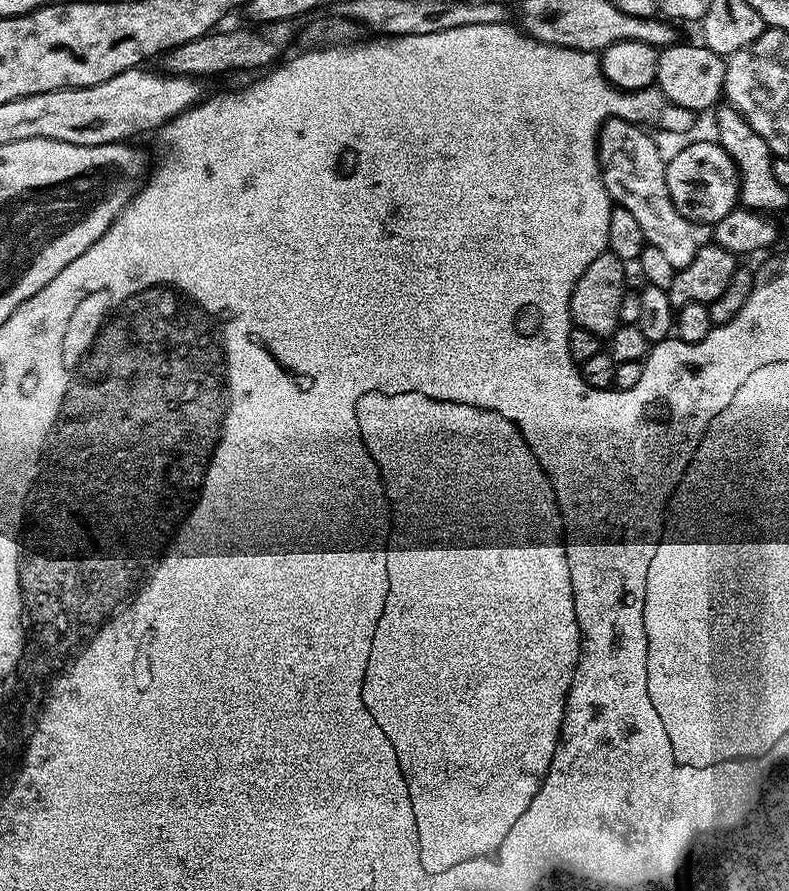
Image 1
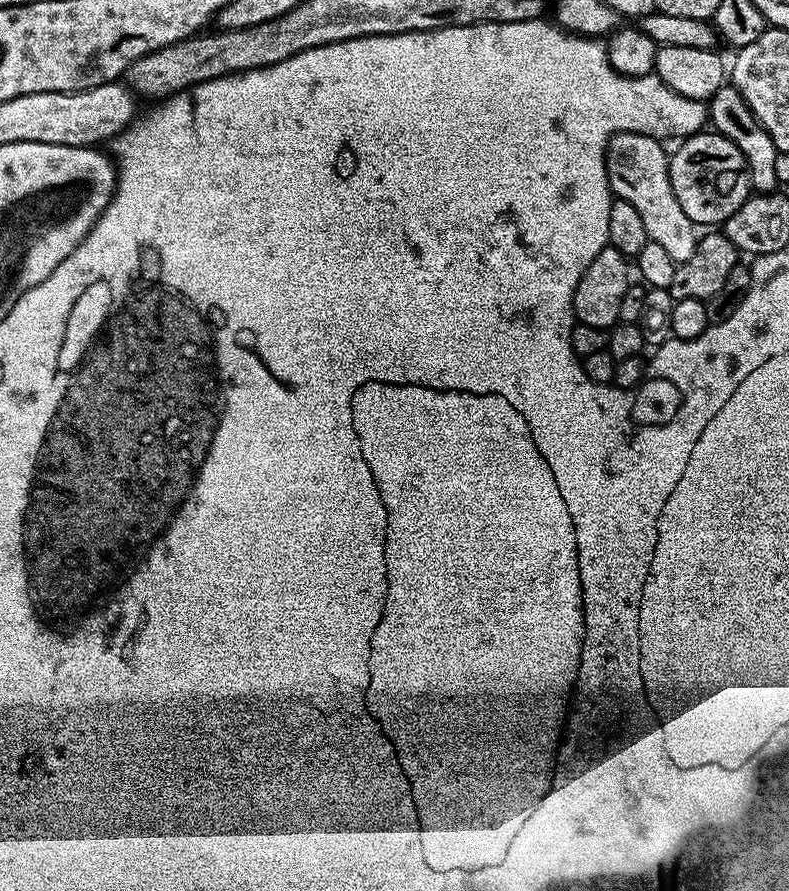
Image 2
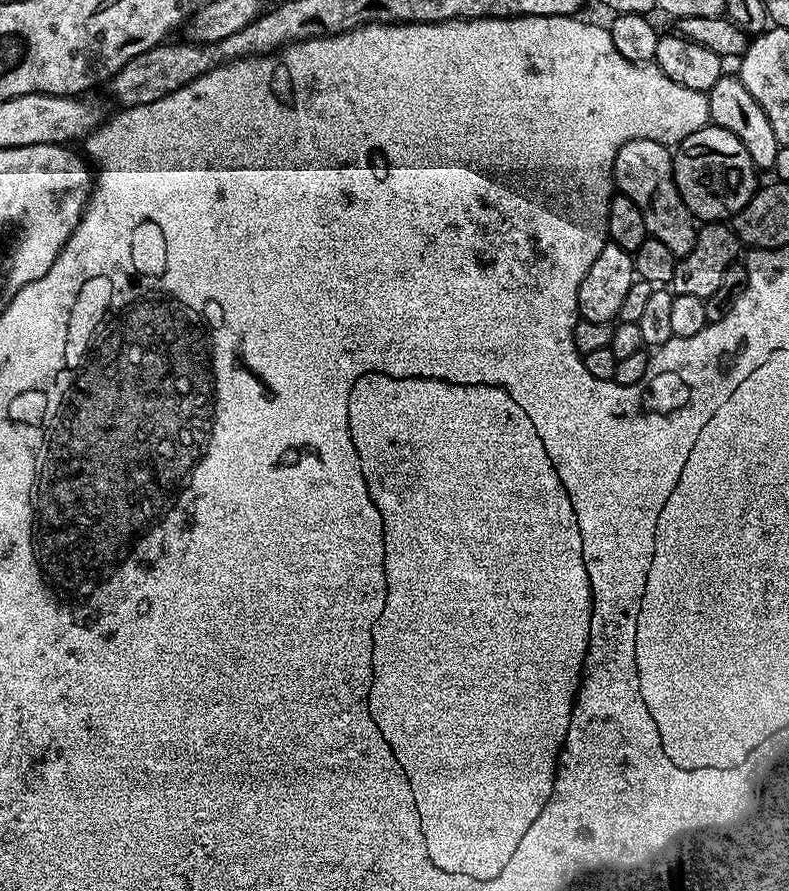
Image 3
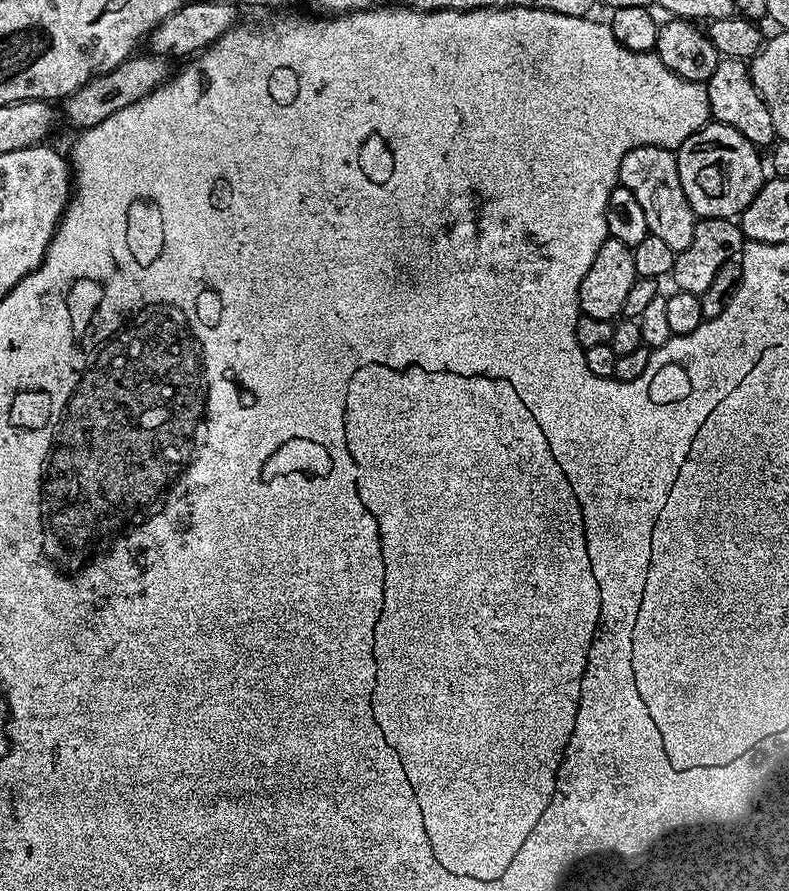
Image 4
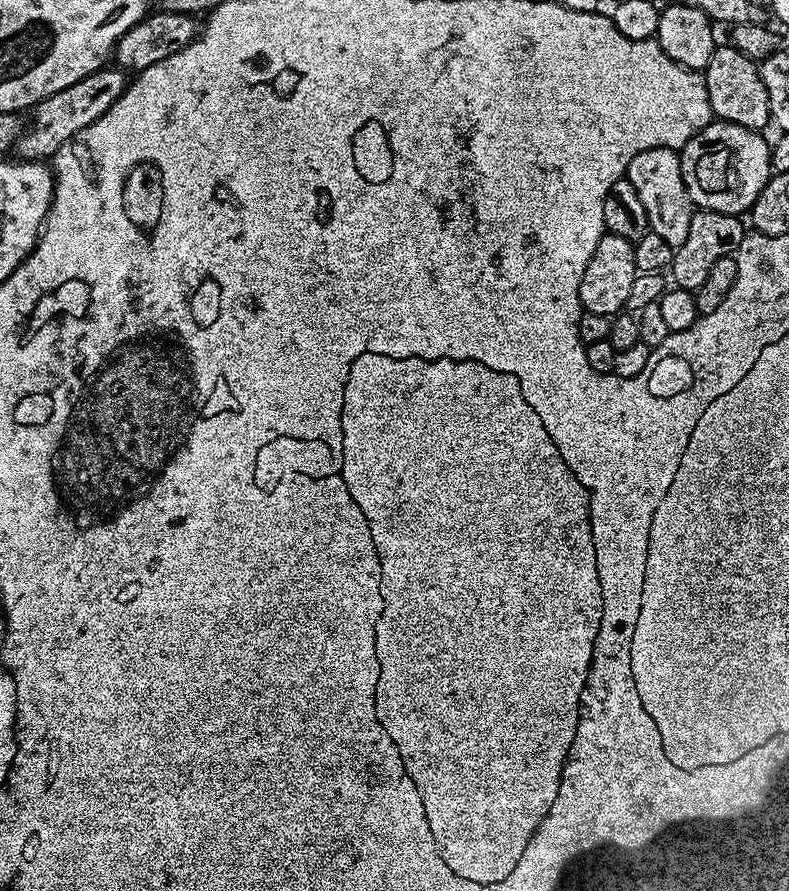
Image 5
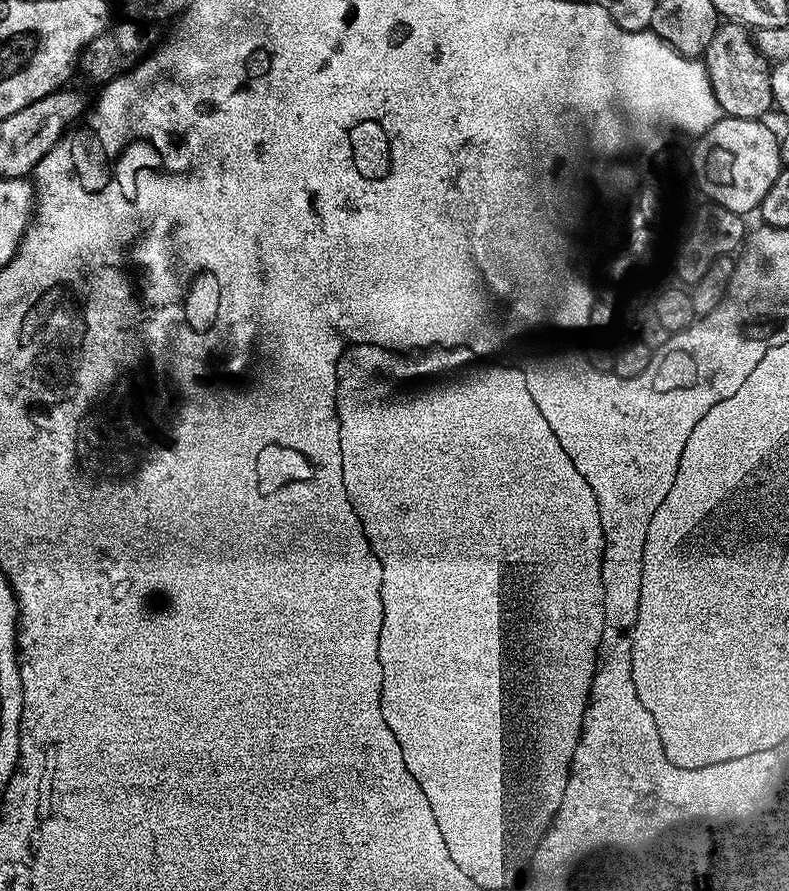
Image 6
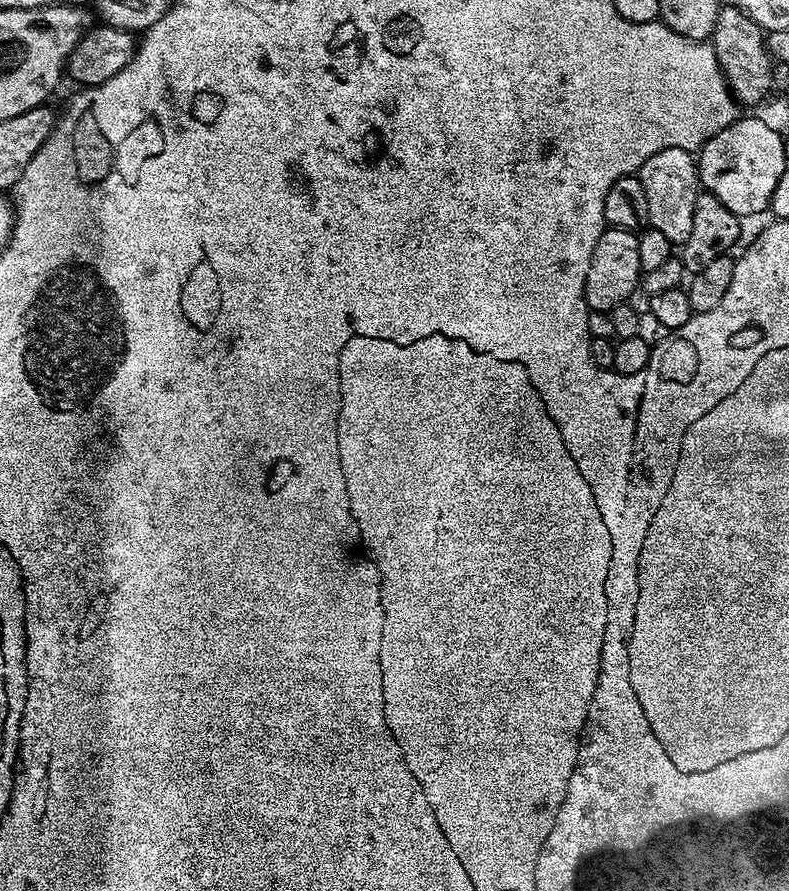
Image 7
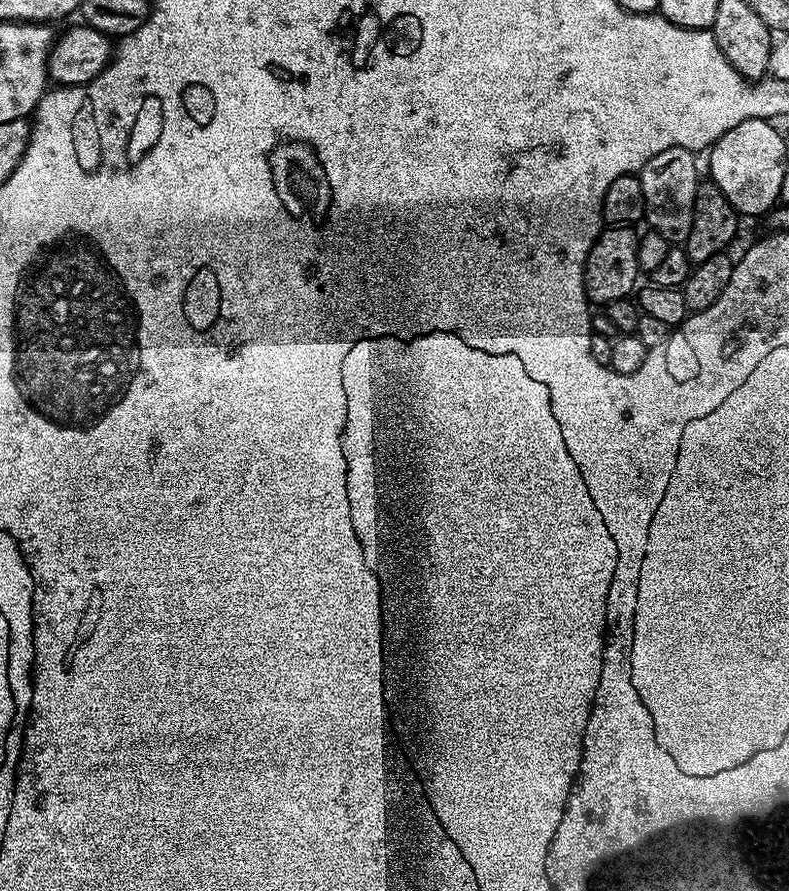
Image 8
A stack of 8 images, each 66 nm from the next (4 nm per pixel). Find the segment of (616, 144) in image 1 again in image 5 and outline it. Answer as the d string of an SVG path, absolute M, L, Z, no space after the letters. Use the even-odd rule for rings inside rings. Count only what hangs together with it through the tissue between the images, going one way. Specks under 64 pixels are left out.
M651 148L642 150L630 162L626 179L634 186L642 207L646 209L646 218L651 232L659 234L672 249L678 249L690 234L690 218L694 205L686 190L682 178L679 151L670 148Z

